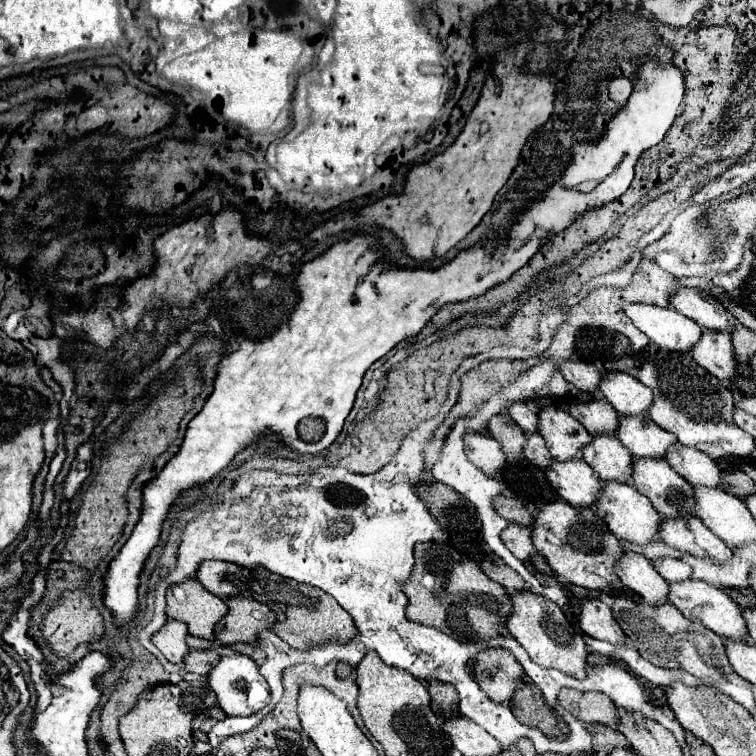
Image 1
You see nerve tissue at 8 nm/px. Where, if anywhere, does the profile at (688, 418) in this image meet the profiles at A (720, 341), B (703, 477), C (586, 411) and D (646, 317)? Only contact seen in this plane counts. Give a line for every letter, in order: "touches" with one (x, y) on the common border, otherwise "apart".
A: touches (706, 369)
B: touches (697, 449)
C: apart
D: touches (671, 351)

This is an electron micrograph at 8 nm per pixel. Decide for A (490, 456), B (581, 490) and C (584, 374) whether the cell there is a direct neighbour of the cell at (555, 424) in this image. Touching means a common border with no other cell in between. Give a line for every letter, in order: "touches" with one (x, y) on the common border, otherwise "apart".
A: apart
B: touches (565, 459)
C: apart

